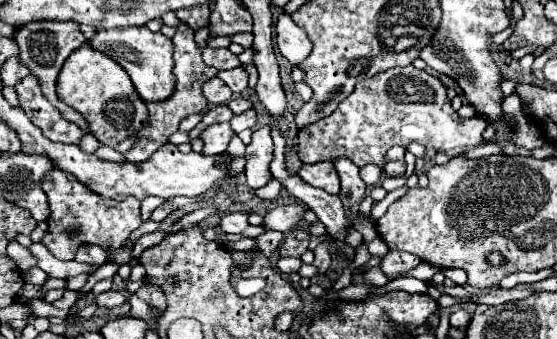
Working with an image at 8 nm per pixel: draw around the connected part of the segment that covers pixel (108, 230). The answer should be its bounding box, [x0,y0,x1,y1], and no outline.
[40,168,142,260]

